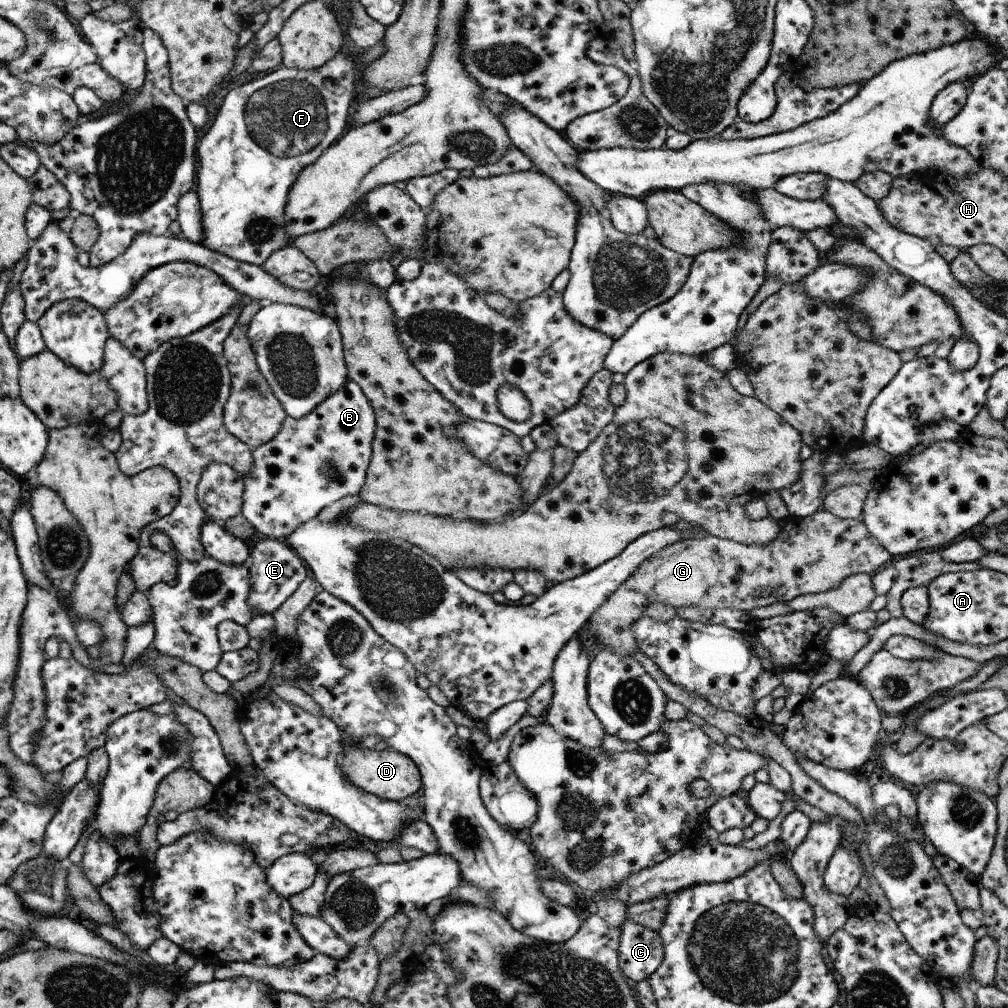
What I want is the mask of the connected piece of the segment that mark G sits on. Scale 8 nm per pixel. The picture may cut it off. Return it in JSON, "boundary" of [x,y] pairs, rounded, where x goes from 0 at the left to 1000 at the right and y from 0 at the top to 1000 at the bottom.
{"boundary":[[[819,506],[810,507],[797,515],[786,511],[775,517],[776,524],[760,542],[736,540],[708,531],[696,534],[677,535],[641,554],[633,565],[615,583],[587,607],[583,613],[584,625],[596,639],[607,643],[613,651],[629,651],[635,643],[627,627],[627,619],[639,611],[640,603],[645,599],[663,599],[671,603],[695,602],[704,604],[724,603],[742,607],[751,602],[760,602],[772,597],[782,598],[795,590],[817,588],[835,579],[841,571],[851,568],[864,569],[877,560],[884,560],[887,553],[875,543],[869,533],[859,524],[854,515],[834,515]]]}

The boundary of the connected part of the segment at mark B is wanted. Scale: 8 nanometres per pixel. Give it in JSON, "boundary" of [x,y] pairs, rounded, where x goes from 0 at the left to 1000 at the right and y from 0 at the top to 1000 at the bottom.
{"boundary":[[[351,378],[344,380],[341,386],[333,389],[327,396],[321,397],[319,401],[316,401],[316,403],[313,404],[312,409],[308,409],[308,411],[302,413],[301,416],[292,417],[292,415],[285,413],[285,417],[281,421],[280,427],[268,439],[261,440],[260,443],[250,446],[253,454],[253,463],[250,464],[250,468],[246,468],[246,472],[241,472],[240,475],[240,478],[242,478],[242,490],[239,510],[251,520],[258,530],[266,532],[266,535],[283,536],[290,530],[290,528],[296,527],[297,524],[301,523],[307,516],[313,515],[313,512],[321,503],[327,502],[329,499],[340,495],[342,492],[355,491],[357,484],[361,482],[363,466],[367,466],[365,464],[365,458],[367,458],[367,450],[371,450],[374,425],[375,419],[373,418],[371,403],[367,403],[367,398],[365,397],[364,392]]]}

